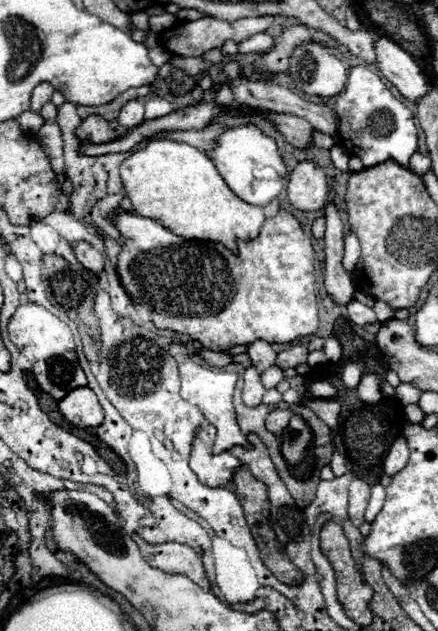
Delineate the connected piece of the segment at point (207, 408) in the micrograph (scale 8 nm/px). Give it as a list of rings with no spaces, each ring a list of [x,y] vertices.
[[[172,343],[170,345],[170,355],[178,363],[178,371],[180,371],[180,379],[182,379],[182,389],[180,389],[182,399],[198,405],[200,411],[204,413],[204,417],[218,429],[218,435],[216,435],[216,441],[214,441],[214,453],[228,451],[234,445],[242,445],[242,447],[248,449],[250,443],[236,423],[236,413],[234,413],[234,405],[232,405],[232,393],[234,393],[238,375],[236,373],[226,373],[226,371],[212,371],[208,367],[196,365],[190,359],[188,349],[182,343]]]

